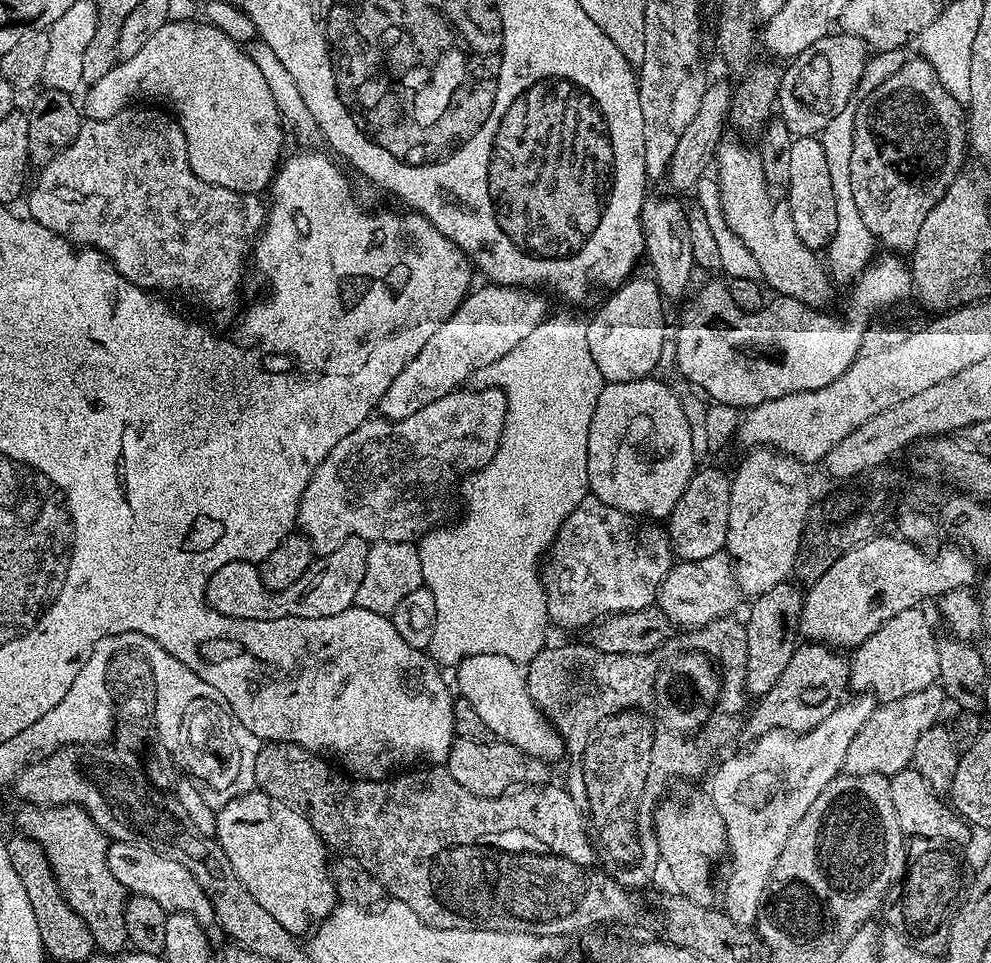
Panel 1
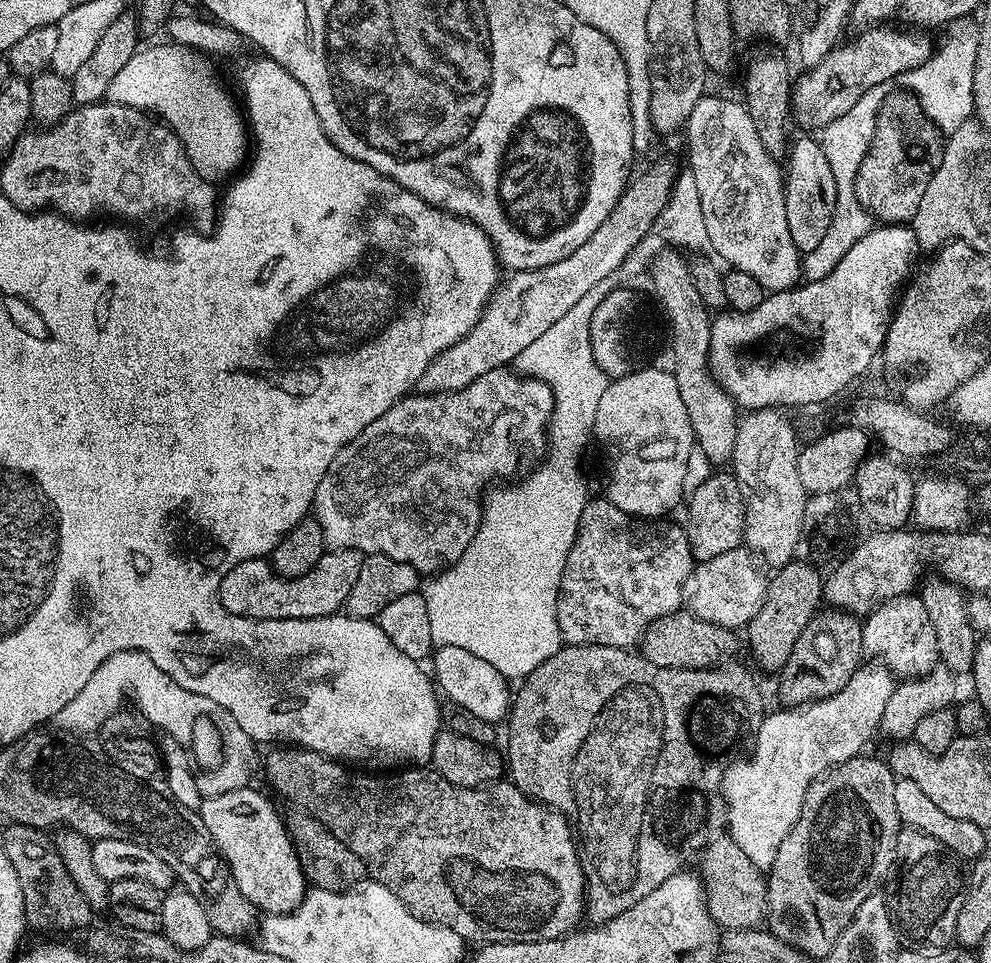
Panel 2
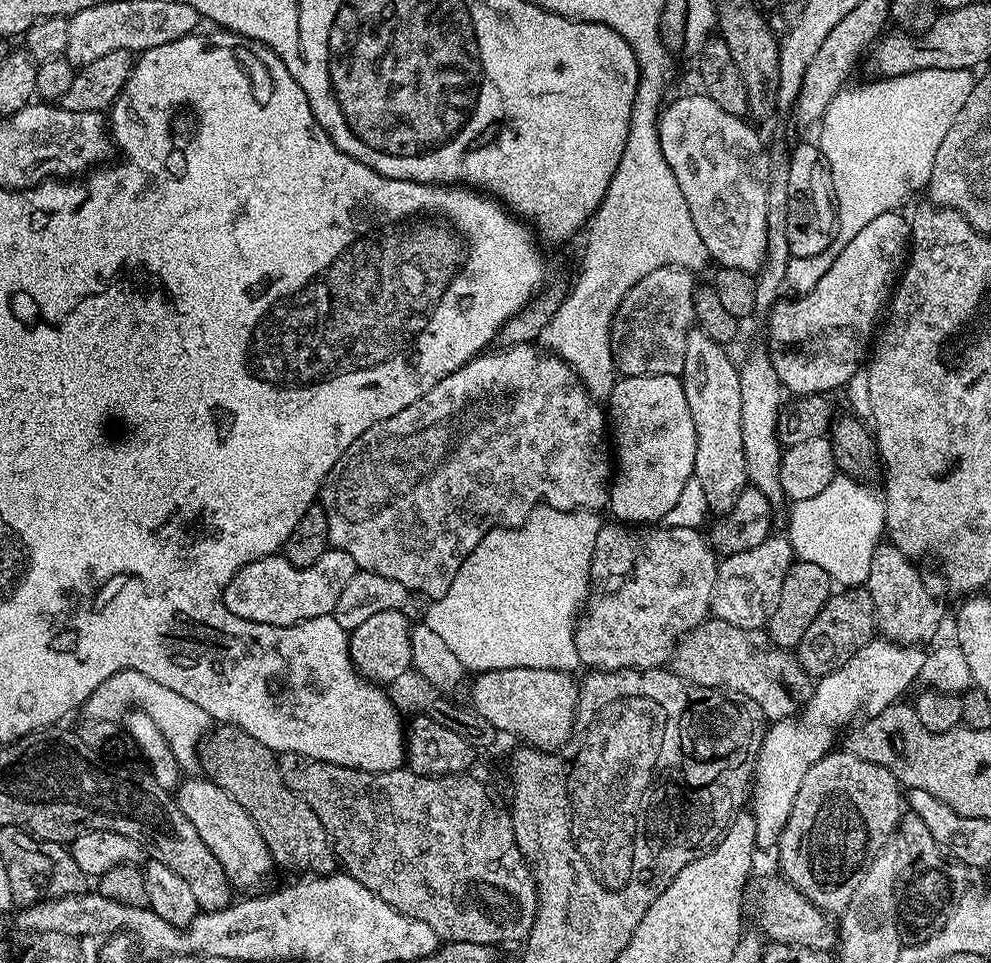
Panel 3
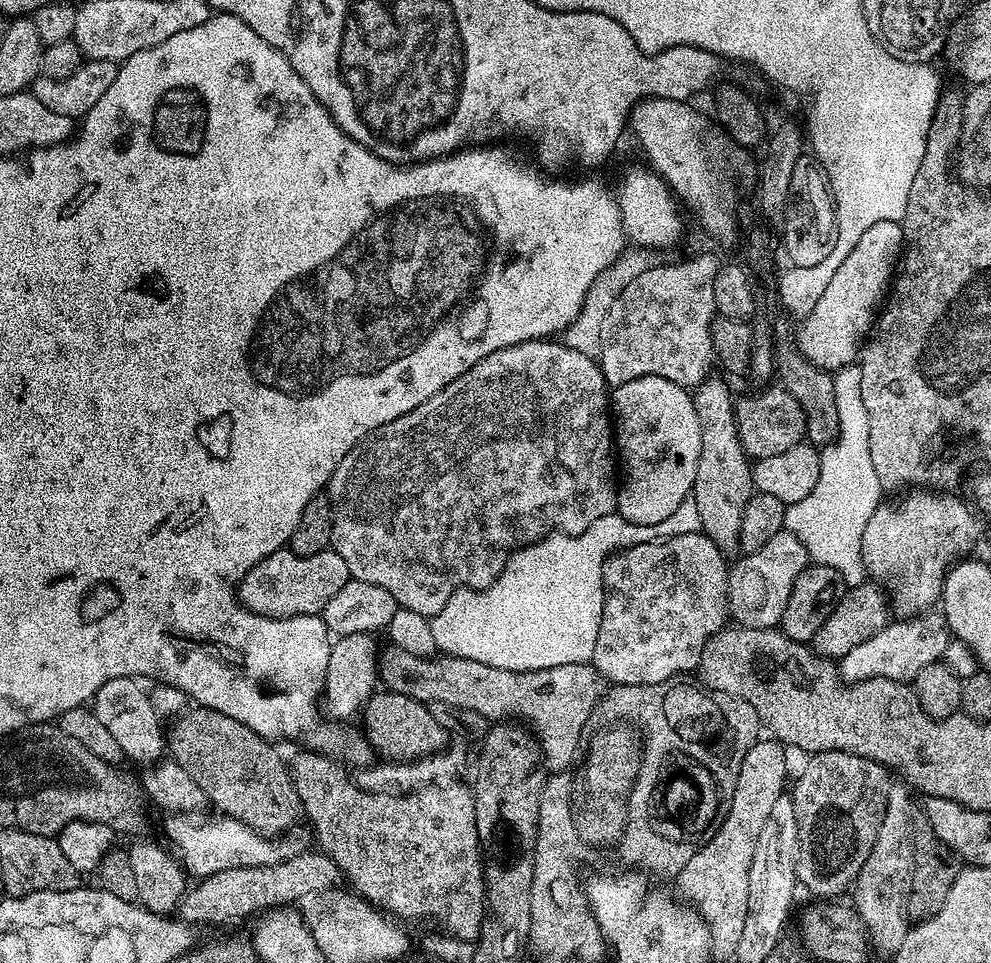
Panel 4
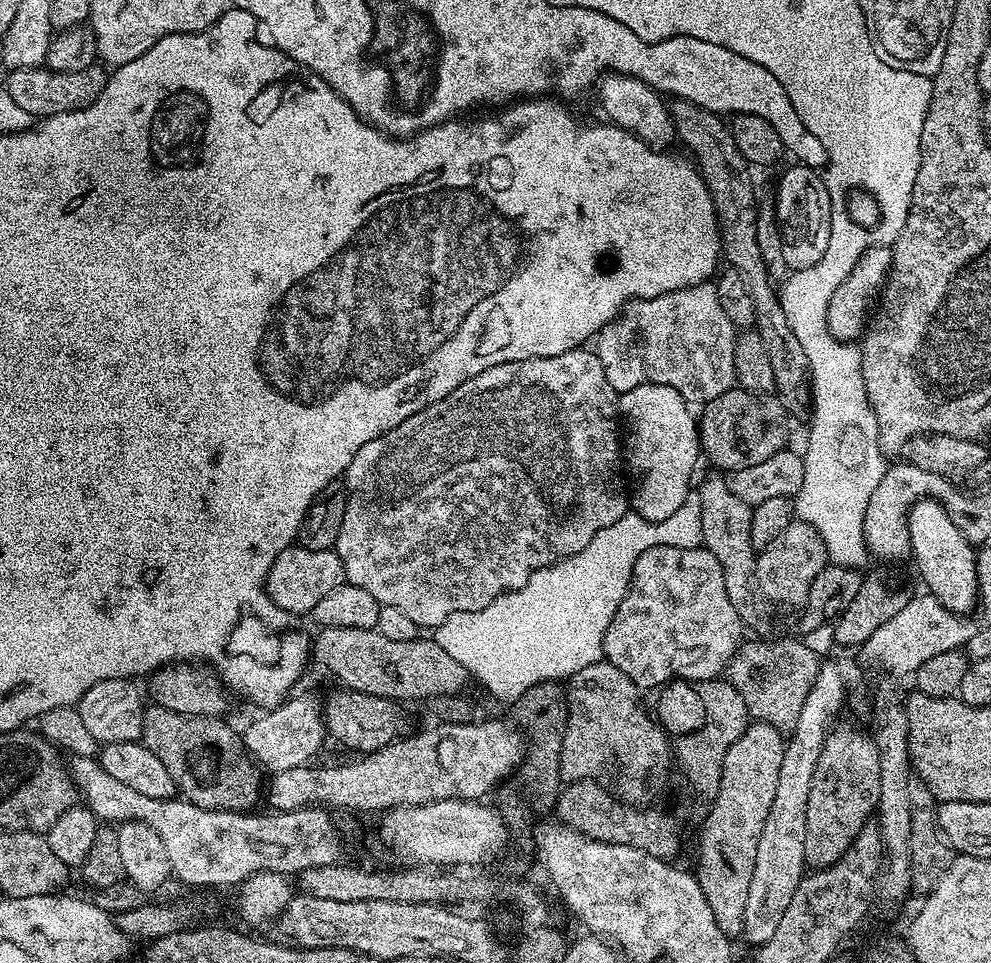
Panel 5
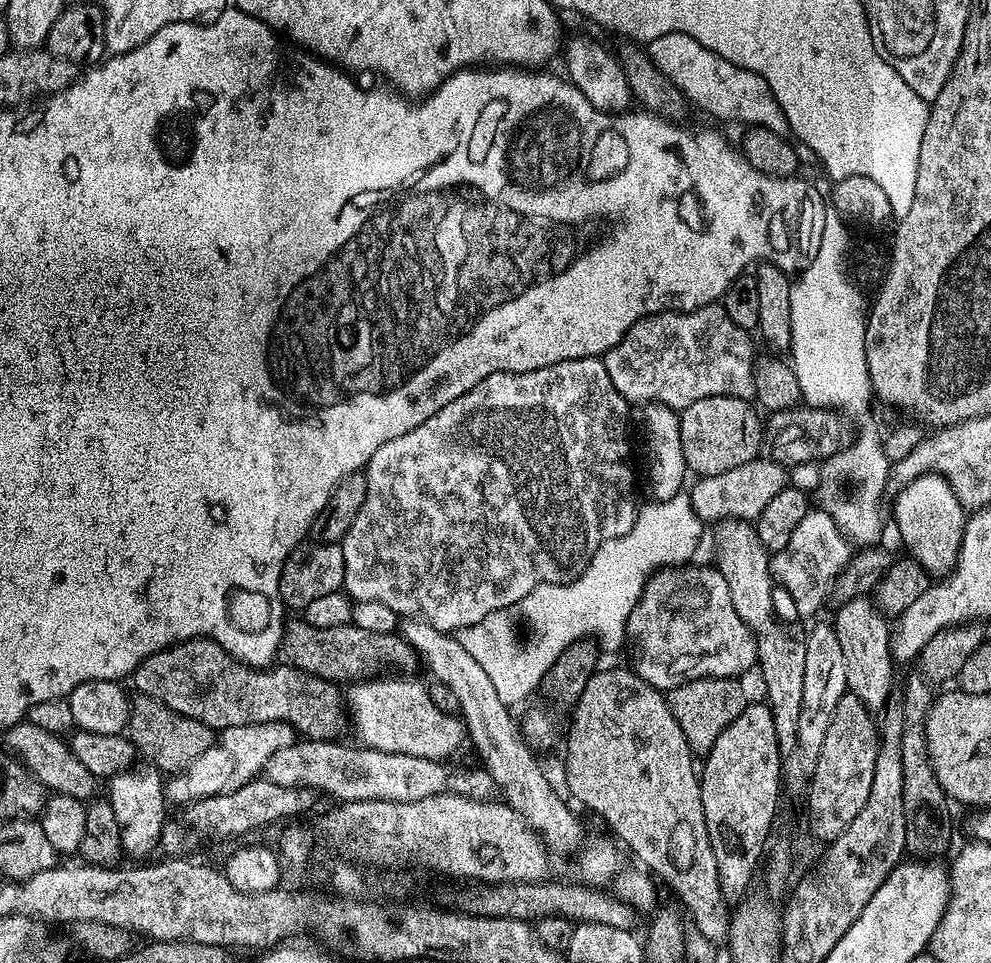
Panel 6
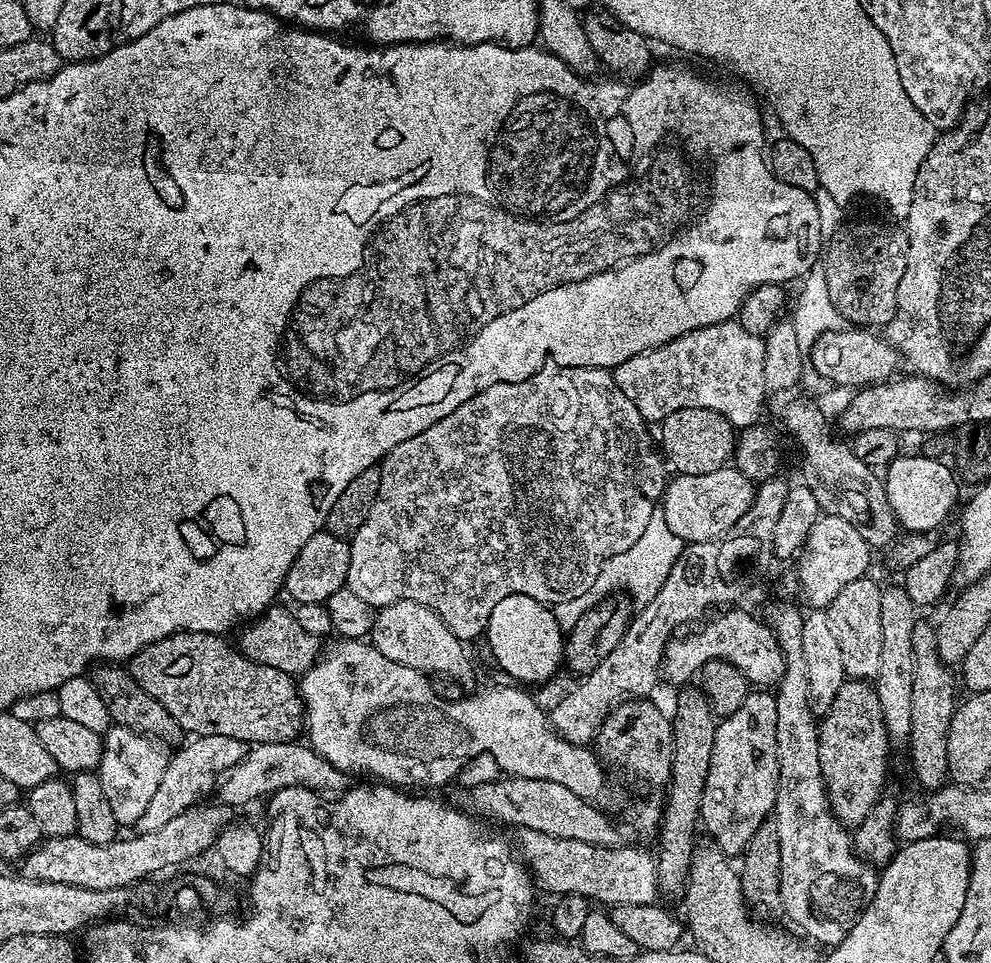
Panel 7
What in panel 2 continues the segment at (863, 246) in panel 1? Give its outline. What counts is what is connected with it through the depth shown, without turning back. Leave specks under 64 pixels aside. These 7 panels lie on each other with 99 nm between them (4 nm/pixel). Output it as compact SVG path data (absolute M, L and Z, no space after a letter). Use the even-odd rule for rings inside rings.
M870 91L854 106L850 106L850 110L842 114L842 118L830 122L822 129L826 162L830 162L830 170L836 183L836 205L832 211L832 225L830 230L826 230L822 242L818 242L814 250L803 253L802 276L805 281L826 278L826 274L830 274L830 270L834 270L834 266L842 262L843 256L850 251L850 246L854 246L858 238L868 233L870 217L856 197L856 175L862 166L862 158L868 156L868 147L876 129L876 113L879 112L881 103L881 93Z

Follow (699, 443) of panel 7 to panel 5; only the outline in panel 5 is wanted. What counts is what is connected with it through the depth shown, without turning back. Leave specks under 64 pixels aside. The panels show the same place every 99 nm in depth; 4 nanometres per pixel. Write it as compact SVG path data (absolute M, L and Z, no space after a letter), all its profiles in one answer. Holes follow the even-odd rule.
M733 386L706 402L701 410L703 412L698 416L701 453L719 471L731 474L758 466L771 455L783 451L787 445L788 413L775 395Z

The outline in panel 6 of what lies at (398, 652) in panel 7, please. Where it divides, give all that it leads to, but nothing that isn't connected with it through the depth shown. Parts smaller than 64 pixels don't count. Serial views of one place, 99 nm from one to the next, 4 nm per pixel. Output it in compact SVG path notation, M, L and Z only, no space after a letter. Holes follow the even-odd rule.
M405 619L402 635L404 641L416 649L423 667L425 664L432 671L431 679L448 684L450 690L454 690L458 697L459 715L466 727L467 739L476 747L477 754L484 759L483 767L493 776L497 789L502 794L504 792L503 797L507 804L538 833L553 853L579 853L585 839L579 818L564 805L565 797L560 797L552 789L551 782L544 777L544 772L536 761L537 753L524 743L517 721L514 716L512 720L511 714L508 713L511 712L509 705L504 704L502 698L498 698L498 690L494 690L486 670L482 670L482 666L478 666L478 662L474 662L474 658L470 658L466 650L462 650L455 635L438 630L425 620Z

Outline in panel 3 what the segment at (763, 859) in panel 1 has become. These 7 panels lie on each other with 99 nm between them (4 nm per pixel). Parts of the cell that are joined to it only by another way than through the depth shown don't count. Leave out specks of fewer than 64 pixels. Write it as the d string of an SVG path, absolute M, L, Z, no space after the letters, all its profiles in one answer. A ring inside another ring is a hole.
M874 638L869 644L862 646L862 650L855 652L850 662L846 662L830 674L819 677L815 681L816 689L813 690L808 705L805 708L803 705L797 715L787 720L779 720L765 731L760 755L756 757L754 765L754 783L750 788L750 814L756 820L757 845L775 845L779 841L780 833L784 831L790 818L794 798L798 798L798 786L802 786L802 778L806 778L806 770L810 770L810 766L814 766L814 762L822 759L827 752L833 751L835 744L832 743L836 740L836 731L844 727L847 729L861 715L859 712L863 708L865 713L875 714L897 703L903 697L900 695L912 683L915 685L919 681L925 655L925 649L915 644L896 644L893 640Z

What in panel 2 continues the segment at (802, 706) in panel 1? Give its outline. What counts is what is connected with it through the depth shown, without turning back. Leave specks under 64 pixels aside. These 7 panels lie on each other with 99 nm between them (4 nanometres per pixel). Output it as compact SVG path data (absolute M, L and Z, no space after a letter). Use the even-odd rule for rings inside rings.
M839 610L821 611L812 617L802 634L798 634L794 651L790 653L790 658L786 658L786 666L778 673L779 703L784 706L809 704L811 700L821 700L838 694L838 690L842 690L842 686L846 686L846 682L854 678L865 656L864 625L861 617Z

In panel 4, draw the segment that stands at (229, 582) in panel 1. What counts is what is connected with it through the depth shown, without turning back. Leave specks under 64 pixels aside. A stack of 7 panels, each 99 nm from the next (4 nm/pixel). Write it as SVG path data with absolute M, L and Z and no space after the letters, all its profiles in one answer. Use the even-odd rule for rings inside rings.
M282 547L262 558L262 562L255 564L243 576L238 599L255 616L268 616L272 620L295 616L316 618L323 613L326 602L330 602L330 598L334 598L334 594L338 594L349 579L346 562L342 562L336 552L329 550L313 556L299 556Z

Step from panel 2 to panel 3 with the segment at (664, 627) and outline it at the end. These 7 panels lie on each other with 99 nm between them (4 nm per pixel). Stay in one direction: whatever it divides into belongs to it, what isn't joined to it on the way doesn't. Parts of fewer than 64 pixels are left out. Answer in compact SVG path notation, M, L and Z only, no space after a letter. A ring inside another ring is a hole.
M709 618L701 622L694 630L681 636L672 652L670 661L671 671L681 676L686 682L703 688L718 688L726 692L736 692L746 698L758 702L760 715L769 721L777 722L787 720L798 712L796 704L796 672L798 673L798 660L787 648L779 648L767 631L758 628L743 628L730 626L730 622Z

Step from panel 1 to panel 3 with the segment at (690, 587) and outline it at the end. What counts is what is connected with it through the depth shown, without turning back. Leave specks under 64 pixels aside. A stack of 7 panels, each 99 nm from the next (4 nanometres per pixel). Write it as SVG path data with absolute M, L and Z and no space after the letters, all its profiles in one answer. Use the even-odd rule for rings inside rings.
M784 534L769 536L762 546L754 546L754 550L742 550L733 556L723 557L716 570L711 615L730 622L730 626L763 629L774 614L774 606L778 606L782 582L793 562L792 547Z

